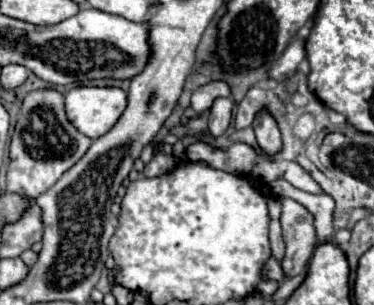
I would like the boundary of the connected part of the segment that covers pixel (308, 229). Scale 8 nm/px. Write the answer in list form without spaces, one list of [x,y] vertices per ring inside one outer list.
[[[282,198],[280,222],[286,242],[286,254],[280,266],[288,278],[294,278],[306,270],[316,246],[316,230],[312,226],[312,214],[292,198]]]

